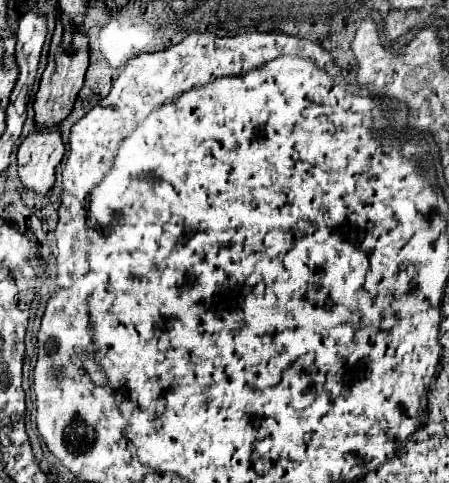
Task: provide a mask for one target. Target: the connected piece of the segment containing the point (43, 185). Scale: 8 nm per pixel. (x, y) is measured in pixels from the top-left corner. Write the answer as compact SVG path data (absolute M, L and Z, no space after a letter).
M36 126L18 148L18 174L26 188L46 194L54 184L54 172L64 156L60 126Z

